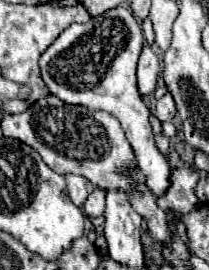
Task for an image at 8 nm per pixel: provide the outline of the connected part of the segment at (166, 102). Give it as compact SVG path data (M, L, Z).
M170 94L162 96L160 100L156 100L154 104L154 116L160 120L160 122L170 122L176 114L176 106L174 106L174 100Z

